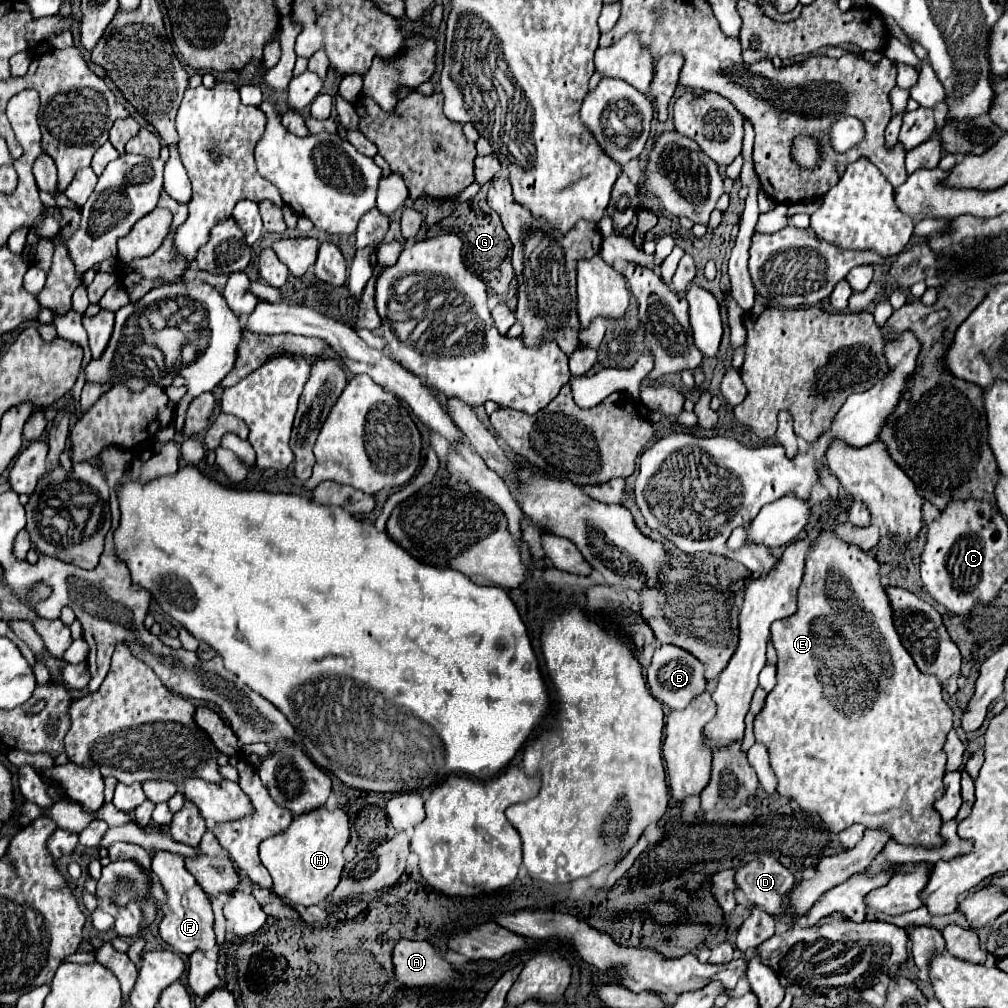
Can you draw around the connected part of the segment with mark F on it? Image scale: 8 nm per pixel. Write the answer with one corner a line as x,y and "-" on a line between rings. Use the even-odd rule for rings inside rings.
154,850
152,852
152,870
160,878
164,890
166,890
166,896
168,896
168,906
172,910
172,914
166,914
160,922
162,940
166,944
170,944
176,952
186,954
186,956
190,956
194,950
206,952
206,950
214,948
214,944
216,944
214,930
212,930
214,914
212,914
210,896
202,890
202,886
198,886
198,882
186,870
184,858
180,854

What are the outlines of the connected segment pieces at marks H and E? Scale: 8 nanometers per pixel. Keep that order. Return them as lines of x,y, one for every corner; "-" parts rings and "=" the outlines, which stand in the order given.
322,806
294,818
288,830
284,830
282,834
264,840
260,844
260,860
272,876
274,892
292,904
324,904
328,894
332,894
340,882
340,874
346,864
342,848
346,846
348,836
350,826
346,810
328,810
326,806
=
832,512
828,516
828,520
824,522
824,532
818,536
810,554
806,556
806,570
804,570
804,580
798,590
796,614
792,618
784,618
784,620
778,620
772,624
772,642
778,652
776,686
766,696
764,708
754,718
754,736
756,736
756,742
760,742
768,748
770,766
778,776
778,794
796,800
802,810
818,814
832,834
838,834
852,824
864,824
866,828
888,830
888,834
892,834
892,840
898,844
904,844
904,846
938,848
944,844
944,838
940,834
942,818
940,818
940,814
936,814
934,802
940,800
944,794
944,784
942,784
944,766
946,766
944,744
946,744
946,734
952,730
954,712
944,700
940,682
934,676
922,674
918,670
918,666
914,664
912,656
908,654
908,650
902,646
900,636
892,622
890,600
884,594
884,586
880,582
878,562
872,556
868,556
866,552
862,552
860,548
850,546
832,534
832,528
842,520
846,520
844,514
836,516

